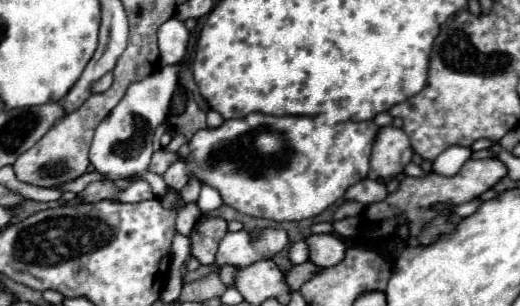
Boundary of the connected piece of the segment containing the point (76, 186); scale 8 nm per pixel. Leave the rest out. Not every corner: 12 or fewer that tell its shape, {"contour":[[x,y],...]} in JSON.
{"contour":[[83,174],[73,182],[59,186],[61,192],[81,192],[89,182],[101,180],[105,176]]}

